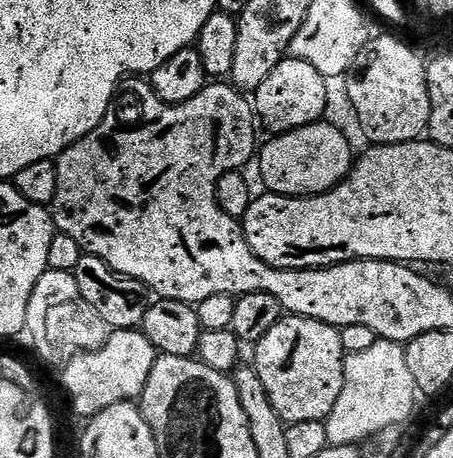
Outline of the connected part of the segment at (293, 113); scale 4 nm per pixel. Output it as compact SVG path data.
M290 55L284 57L281 63L277 63L277 67L273 67L269 79L265 79L253 93L253 108L262 128L264 125L265 128L272 129L272 134L278 135L324 120L327 85L328 78L323 77L317 67L309 67L309 63Z

